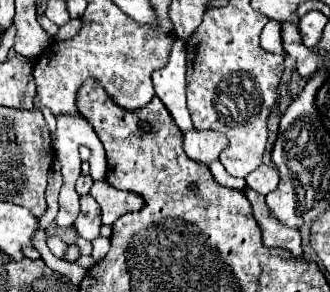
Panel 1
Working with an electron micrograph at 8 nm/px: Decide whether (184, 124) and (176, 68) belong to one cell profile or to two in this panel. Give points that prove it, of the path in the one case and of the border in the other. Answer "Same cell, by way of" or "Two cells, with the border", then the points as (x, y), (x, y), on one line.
Same cell, by way of (177, 96)

